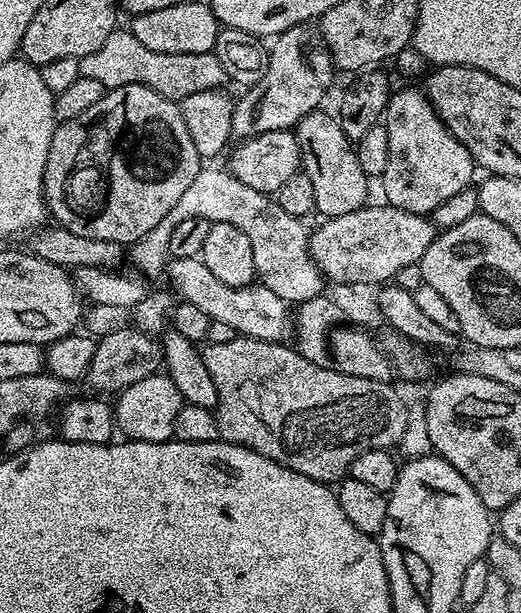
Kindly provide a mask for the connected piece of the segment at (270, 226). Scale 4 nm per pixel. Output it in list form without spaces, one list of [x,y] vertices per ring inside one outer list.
[[[202,168],[198,176],[194,176],[190,188],[182,192],[182,200],[174,217],[164,218],[158,228],[146,232],[142,240],[134,243],[130,258],[136,261],[137,268],[148,274],[156,274],[159,270],[161,273],[165,269],[170,248],[170,232],[174,232],[177,222],[190,220],[190,216],[202,216],[211,222],[225,222],[234,224],[234,228],[242,228],[254,248],[254,266],[259,283],[270,288],[270,292],[274,292],[284,302],[299,304],[323,293],[324,277],[309,256],[309,231],[304,230],[305,223],[290,216],[290,212],[282,212],[275,197],[242,184],[242,180],[235,178],[226,168]]]

